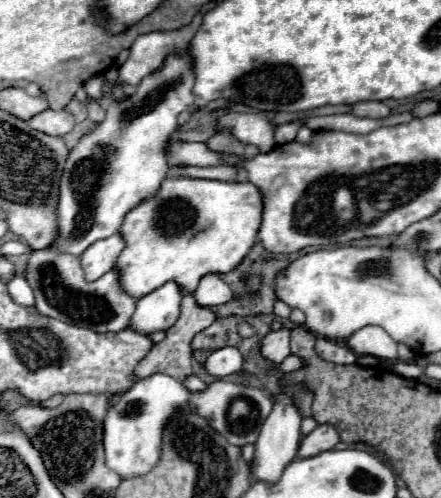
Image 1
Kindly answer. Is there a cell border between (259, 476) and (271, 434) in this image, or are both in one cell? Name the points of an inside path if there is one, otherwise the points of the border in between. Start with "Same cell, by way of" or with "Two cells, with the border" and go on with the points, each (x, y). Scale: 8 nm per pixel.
Same cell, by way of (272, 454)

